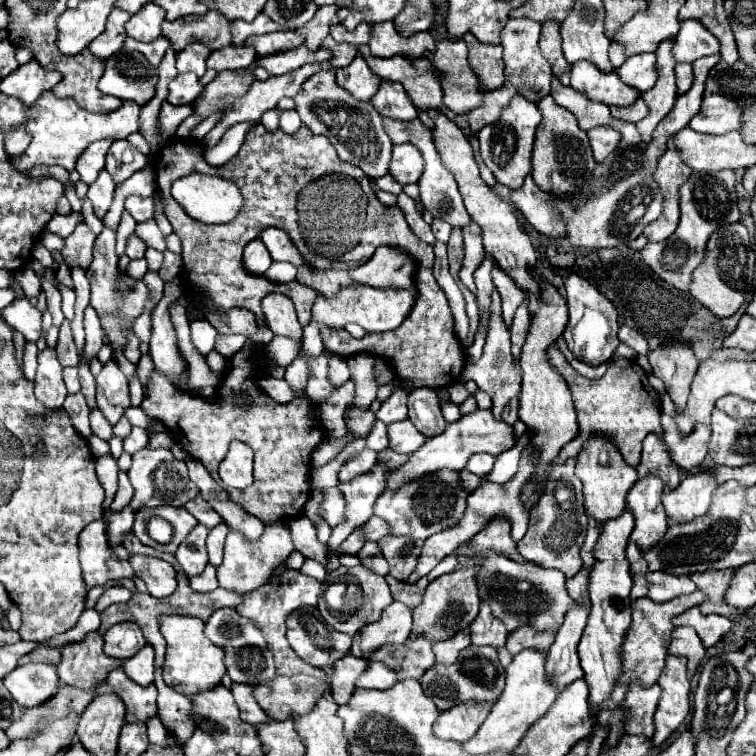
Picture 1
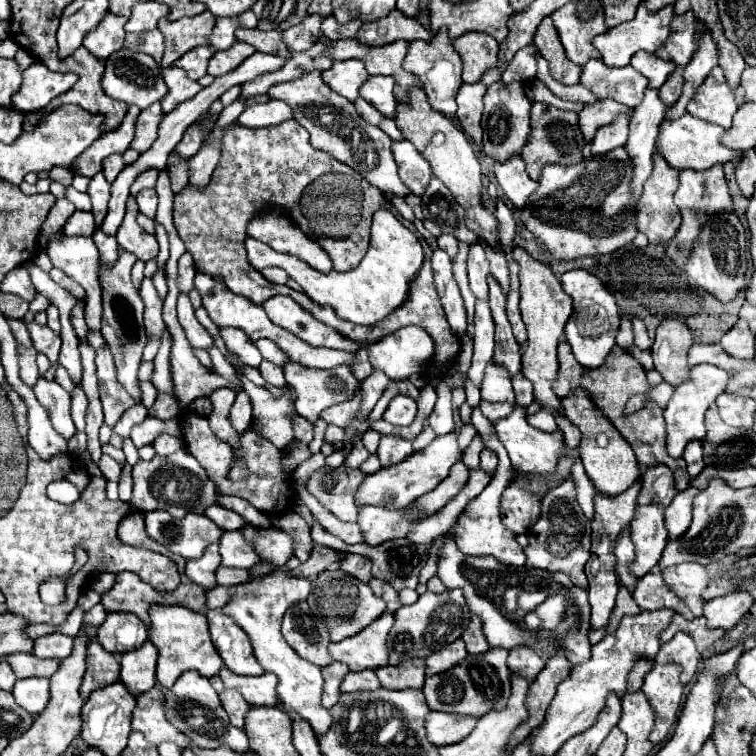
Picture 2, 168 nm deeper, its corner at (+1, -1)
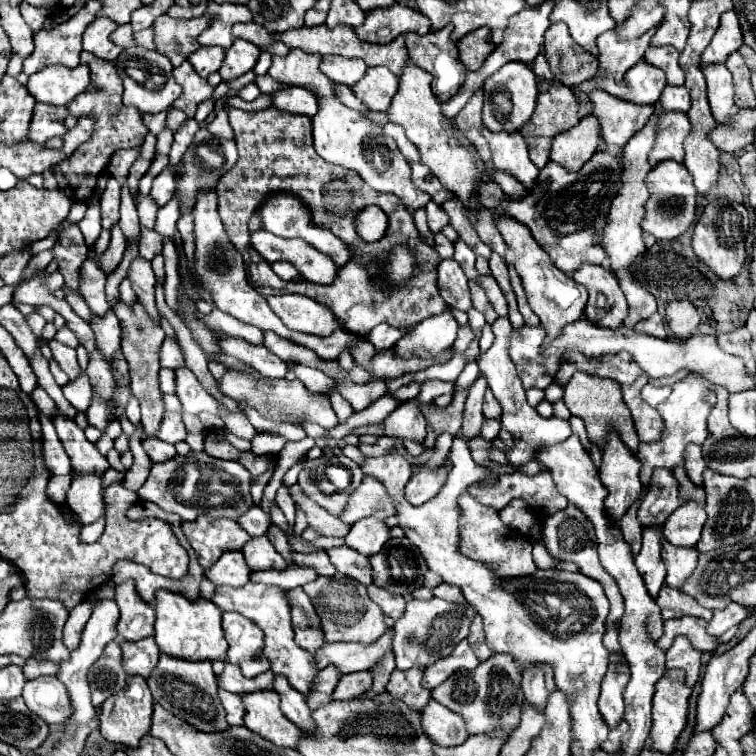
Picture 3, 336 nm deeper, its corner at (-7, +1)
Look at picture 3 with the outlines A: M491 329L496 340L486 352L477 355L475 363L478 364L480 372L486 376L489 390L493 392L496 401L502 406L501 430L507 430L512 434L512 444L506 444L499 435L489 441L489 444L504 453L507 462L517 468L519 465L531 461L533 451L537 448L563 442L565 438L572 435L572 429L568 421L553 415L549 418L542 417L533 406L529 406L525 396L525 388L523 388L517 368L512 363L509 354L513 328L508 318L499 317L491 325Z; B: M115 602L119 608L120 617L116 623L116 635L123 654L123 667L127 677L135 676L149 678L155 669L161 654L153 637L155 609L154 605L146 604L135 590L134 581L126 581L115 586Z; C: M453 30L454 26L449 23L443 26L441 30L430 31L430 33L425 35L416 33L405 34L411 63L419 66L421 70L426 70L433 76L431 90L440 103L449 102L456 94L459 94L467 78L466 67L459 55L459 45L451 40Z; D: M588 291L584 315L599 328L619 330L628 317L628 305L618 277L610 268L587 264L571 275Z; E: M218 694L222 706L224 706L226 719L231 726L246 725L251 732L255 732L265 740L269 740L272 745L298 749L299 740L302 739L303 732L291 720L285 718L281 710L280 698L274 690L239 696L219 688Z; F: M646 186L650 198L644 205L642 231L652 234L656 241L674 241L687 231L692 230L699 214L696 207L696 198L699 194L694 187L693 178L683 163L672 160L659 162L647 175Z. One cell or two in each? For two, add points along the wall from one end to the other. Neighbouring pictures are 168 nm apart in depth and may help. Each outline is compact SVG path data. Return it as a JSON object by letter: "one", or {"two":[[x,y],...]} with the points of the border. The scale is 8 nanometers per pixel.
{"A":"one","B":{"two":[[152,636],[148,635],[137,641],[121,640],[119,642]]},"C":"one","D":"one","E":{"two":[[242,696],[244,710],[244,724]]},"F":"one"}

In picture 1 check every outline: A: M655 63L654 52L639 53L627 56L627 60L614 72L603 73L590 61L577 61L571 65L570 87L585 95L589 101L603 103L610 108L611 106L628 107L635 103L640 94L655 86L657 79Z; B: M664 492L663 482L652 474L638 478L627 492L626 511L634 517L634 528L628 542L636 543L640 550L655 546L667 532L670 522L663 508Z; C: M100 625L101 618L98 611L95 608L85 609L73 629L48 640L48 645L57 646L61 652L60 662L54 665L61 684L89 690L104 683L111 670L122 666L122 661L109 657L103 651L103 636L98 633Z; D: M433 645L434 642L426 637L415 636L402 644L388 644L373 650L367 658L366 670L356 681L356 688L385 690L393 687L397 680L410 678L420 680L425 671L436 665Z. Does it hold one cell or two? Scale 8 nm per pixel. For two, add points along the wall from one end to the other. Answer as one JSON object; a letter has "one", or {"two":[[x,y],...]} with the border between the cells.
{"A":{"two":[[613,72],[626,84],[632,86],[639,94]]},"B":"one","C":{"two":[[97,631],[91,631],[81,640],[67,642],[59,648]]},"D":{"two":[[368,662],[380,661],[393,667],[397,671],[398,679]]}}

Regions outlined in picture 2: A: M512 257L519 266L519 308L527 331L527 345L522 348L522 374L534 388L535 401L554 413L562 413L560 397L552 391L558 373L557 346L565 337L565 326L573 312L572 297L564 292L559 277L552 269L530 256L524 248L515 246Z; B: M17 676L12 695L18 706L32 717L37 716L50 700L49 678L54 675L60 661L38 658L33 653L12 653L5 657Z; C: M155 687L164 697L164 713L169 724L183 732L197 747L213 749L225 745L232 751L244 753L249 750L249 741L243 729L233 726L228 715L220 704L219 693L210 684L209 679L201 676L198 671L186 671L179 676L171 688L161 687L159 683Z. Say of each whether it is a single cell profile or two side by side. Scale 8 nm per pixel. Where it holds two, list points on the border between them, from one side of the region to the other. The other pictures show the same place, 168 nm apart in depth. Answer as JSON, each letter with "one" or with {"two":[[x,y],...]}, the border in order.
{"A":"one","B":{"two":[[48,678],[32,676],[17,679]]},"C":"one"}

